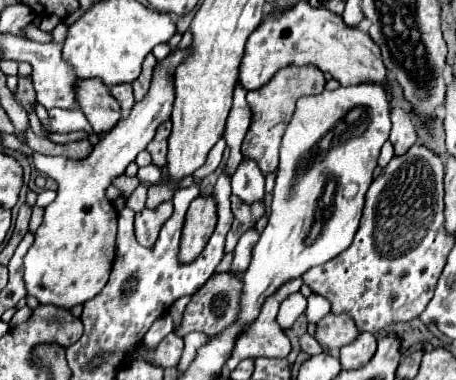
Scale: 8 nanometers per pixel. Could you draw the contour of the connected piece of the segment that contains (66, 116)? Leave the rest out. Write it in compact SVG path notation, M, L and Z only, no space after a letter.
M51 108L49 118L51 118L51 124L43 126L43 130L47 130L47 132L67 134L67 132L75 132L75 130L85 130L85 132L93 133L85 114L81 110L77 110L77 108L75 110Z

